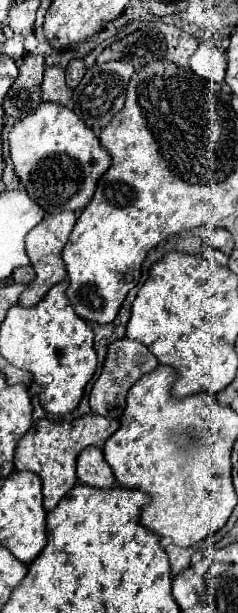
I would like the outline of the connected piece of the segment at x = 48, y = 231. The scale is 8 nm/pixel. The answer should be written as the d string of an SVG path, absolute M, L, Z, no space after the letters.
M74 212L48 214L48 216L44 216L44 220L38 226L34 226L26 234L26 254L32 262L32 268L36 270L36 278L20 294L20 302L18 302L20 306L30 308L30 306L38 304L54 284L58 284L60 280L66 280L66 268L64 268L64 262L62 262L62 248L68 242L68 236L70 236L74 224L76 224L76 214Z

